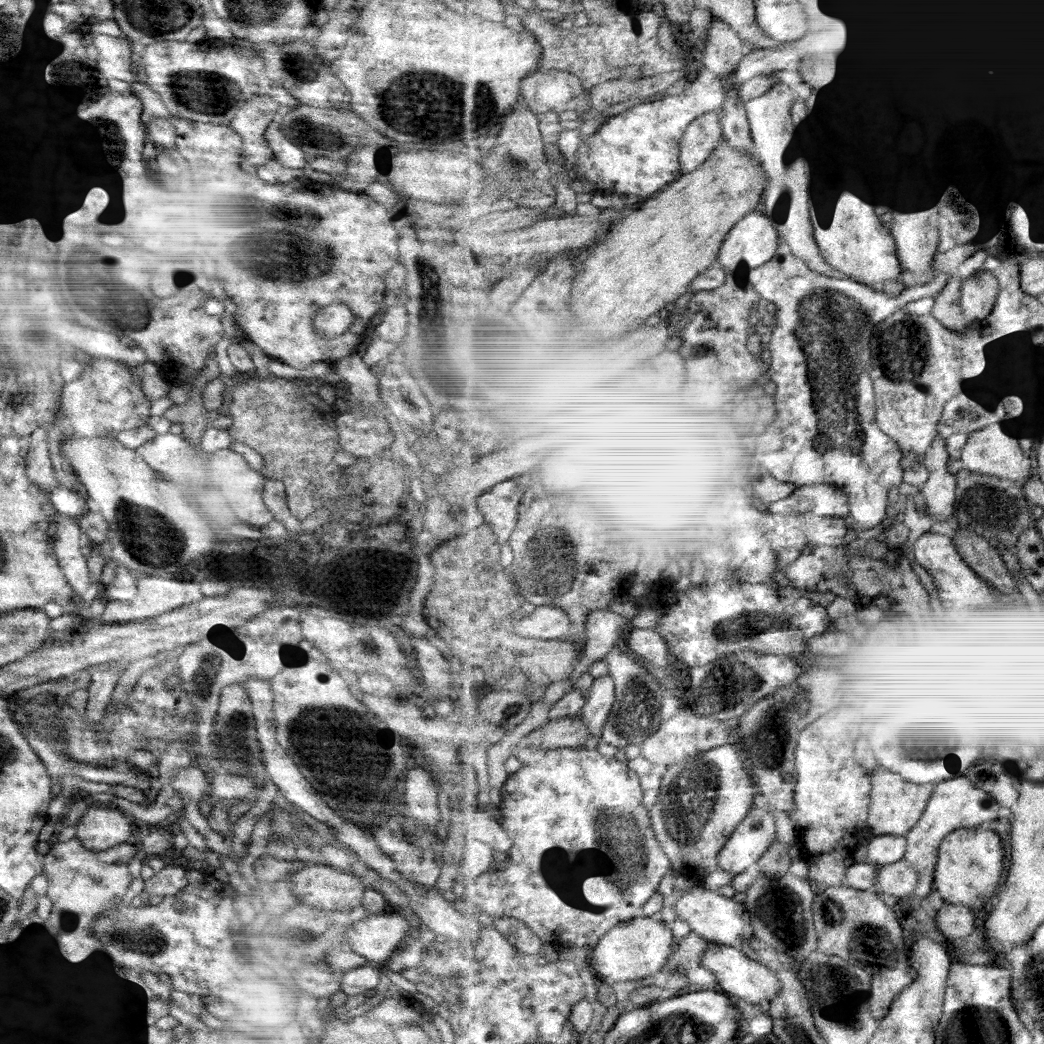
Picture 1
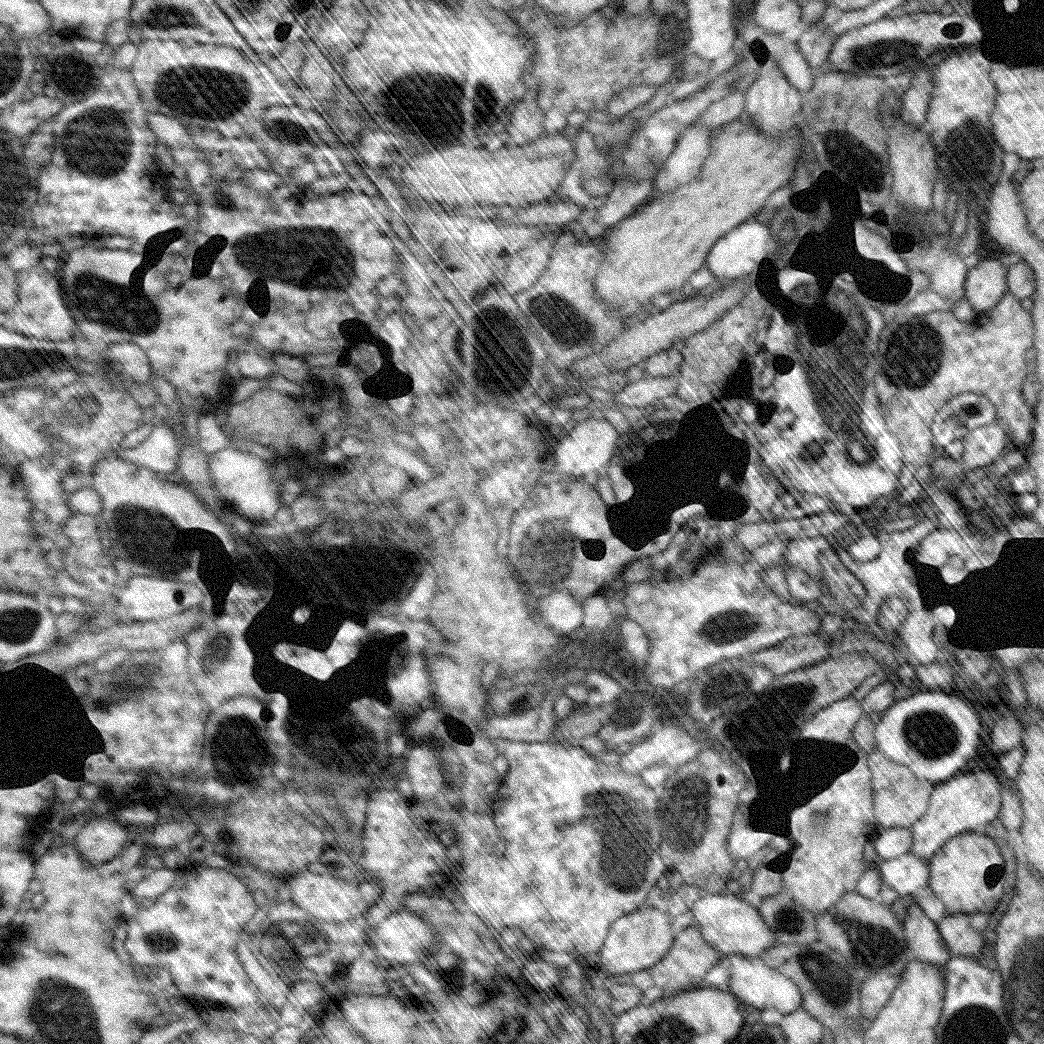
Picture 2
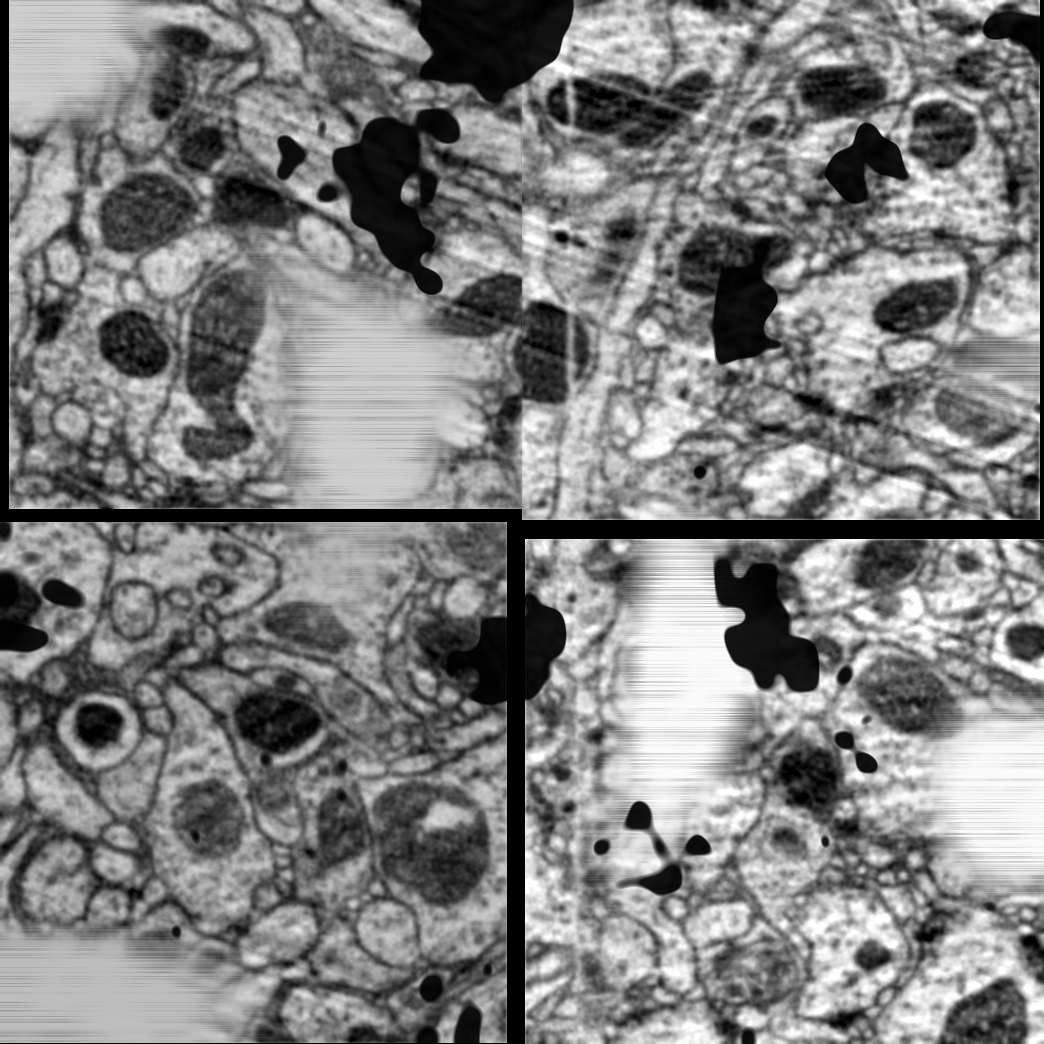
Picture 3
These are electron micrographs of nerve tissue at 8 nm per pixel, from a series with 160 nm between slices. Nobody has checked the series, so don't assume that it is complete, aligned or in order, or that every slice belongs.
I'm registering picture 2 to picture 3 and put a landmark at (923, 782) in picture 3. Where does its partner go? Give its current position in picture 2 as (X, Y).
(122, 766)

